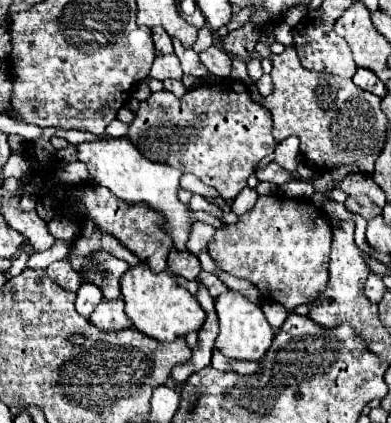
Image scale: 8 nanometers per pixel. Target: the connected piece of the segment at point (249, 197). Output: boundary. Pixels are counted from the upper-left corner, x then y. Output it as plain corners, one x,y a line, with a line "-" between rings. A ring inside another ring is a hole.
243,188
243,190
239,192
239,196
235,198
235,202
233,202
231,210
233,210
237,216
241,216
241,214
245,214
245,212
249,212
249,210
253,208
253,204
257,202
257,198
259,198
257,190
251,188

